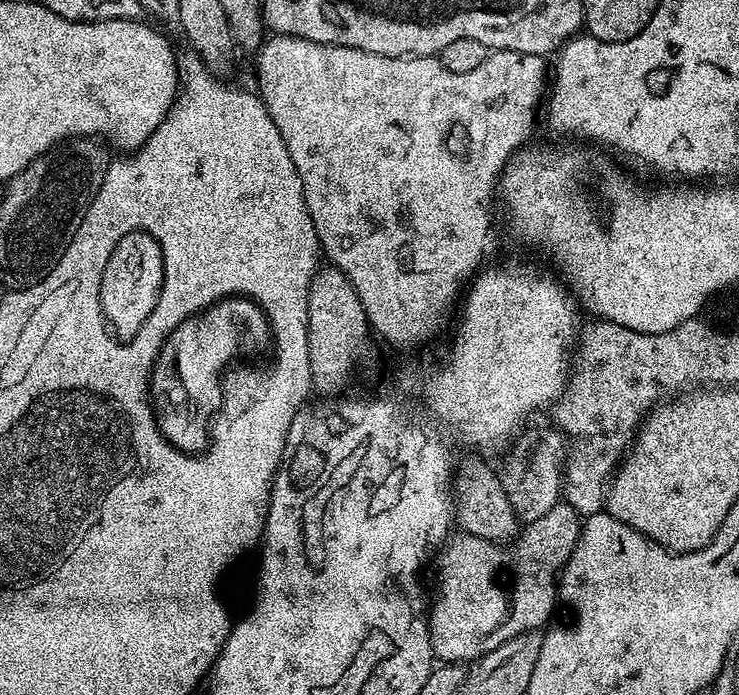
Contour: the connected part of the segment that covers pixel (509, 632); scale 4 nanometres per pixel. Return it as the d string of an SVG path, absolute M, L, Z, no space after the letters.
M561 502L554 505L550 510L546 510L546 514L542 514L542 518L534 518L533 520L527 521L527 523L519 529L515 539L508 543L472 536L468 532L461 530L457 531L455 534L449 535L448 539L444 541L442 547L434 556L434 564L436 560L436 601L434 601L433 604L431 601L430 611L426 616L428 621L428 632L432 635L433 657L440 662L464 662L460 660L472 662L481 656L485 656L490 650L494 650L499 644L506 642L510 638L514 638L518 634L543 629L545 625L549 623L547 620L552 616L552 607L557 607L558 577L564 567L564 563L568 561L570 554L574 550L574 546L578 542L581 527L582 518L574 510L574 506Z

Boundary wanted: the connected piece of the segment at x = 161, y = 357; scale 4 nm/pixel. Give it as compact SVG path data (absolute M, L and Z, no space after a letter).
M225 297L202 312L195 313L183 320L173 332L165 338L156 360L152 363L150 381L150 399L152 410L156 413L156 425L160 432L180 452L200 454L209 447L210 429L214 417L220 411L222 403L222 377L228 363L239 354L240 348L248 356L260 352L270 344L270 325L260 305L249 297Z

